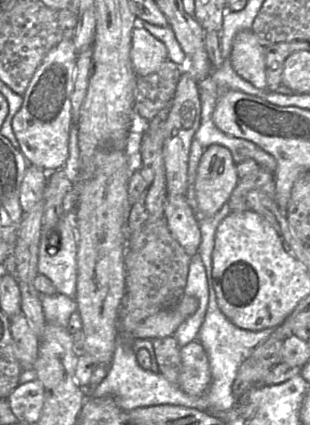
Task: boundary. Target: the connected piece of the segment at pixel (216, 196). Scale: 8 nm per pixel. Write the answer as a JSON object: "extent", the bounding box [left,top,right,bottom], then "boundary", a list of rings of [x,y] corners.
{"extent":[195,146,239,218],"boundary":[[[208,146],[195,179],[197,210],[203,218],[217,213],[230,198],[239,177],[231,152],[224,146]]]}

